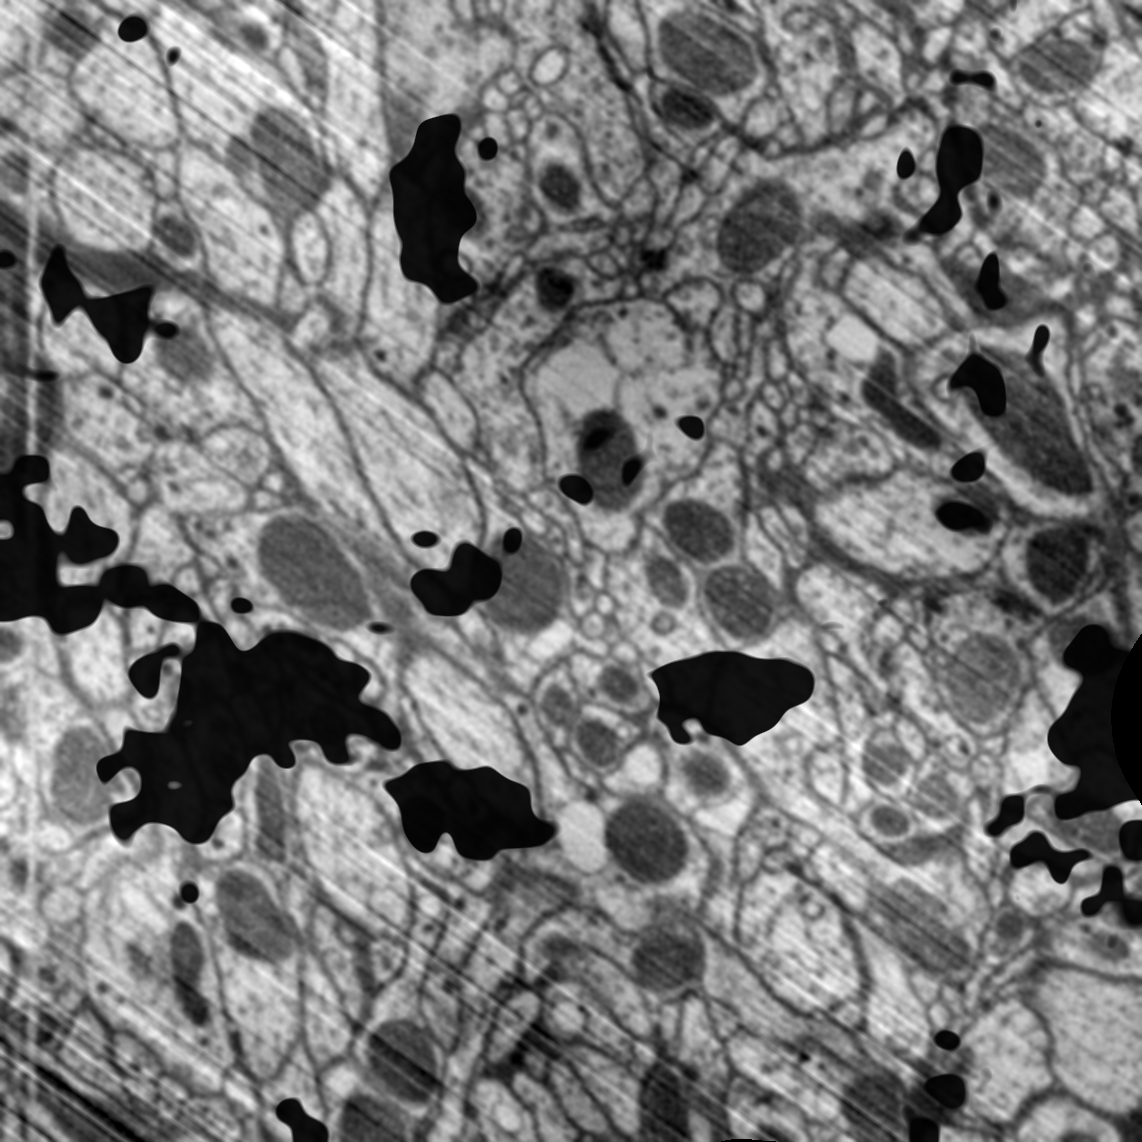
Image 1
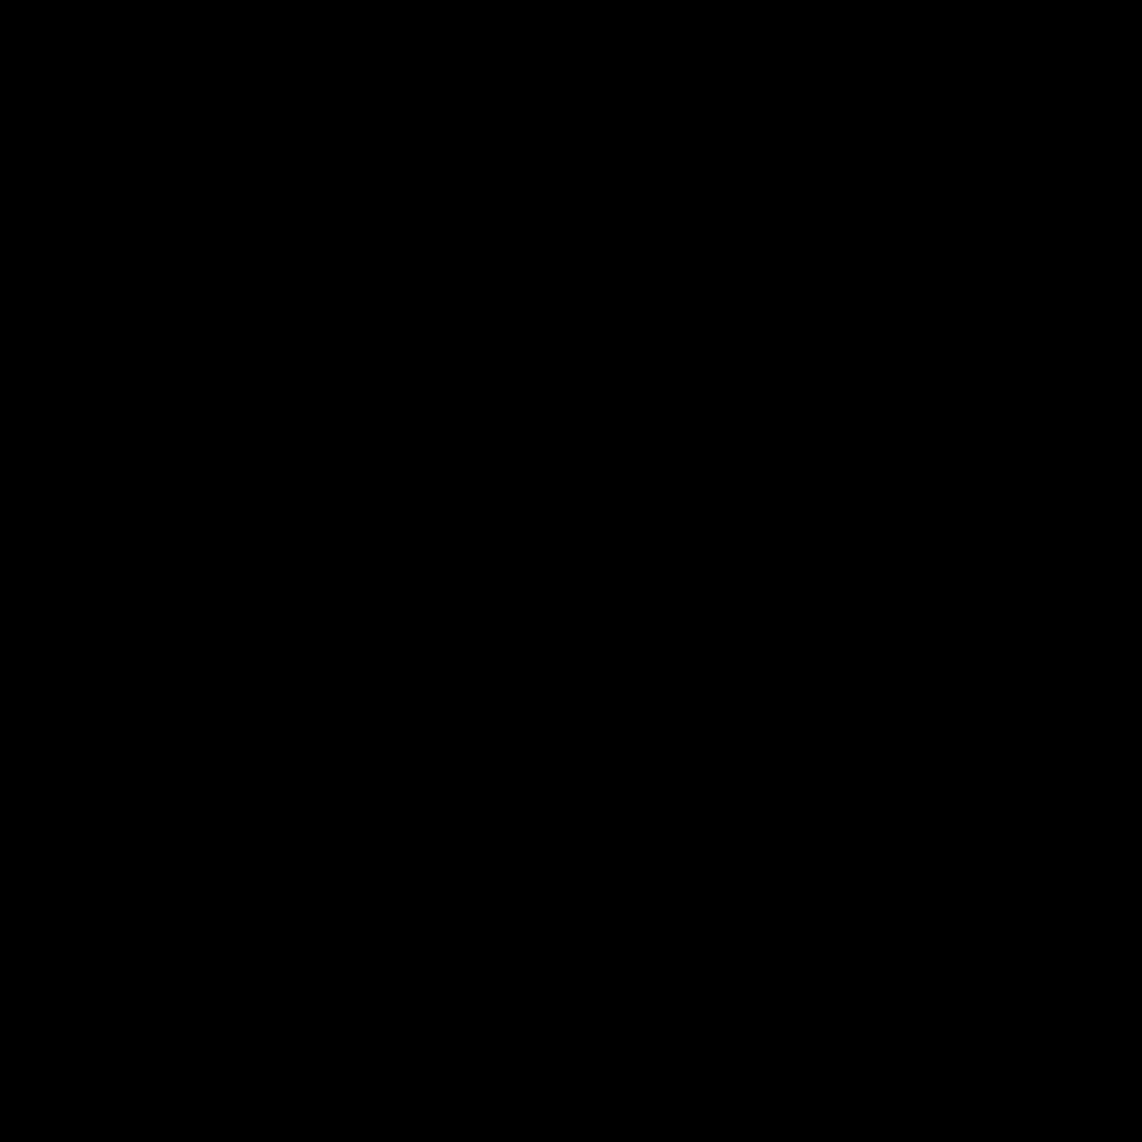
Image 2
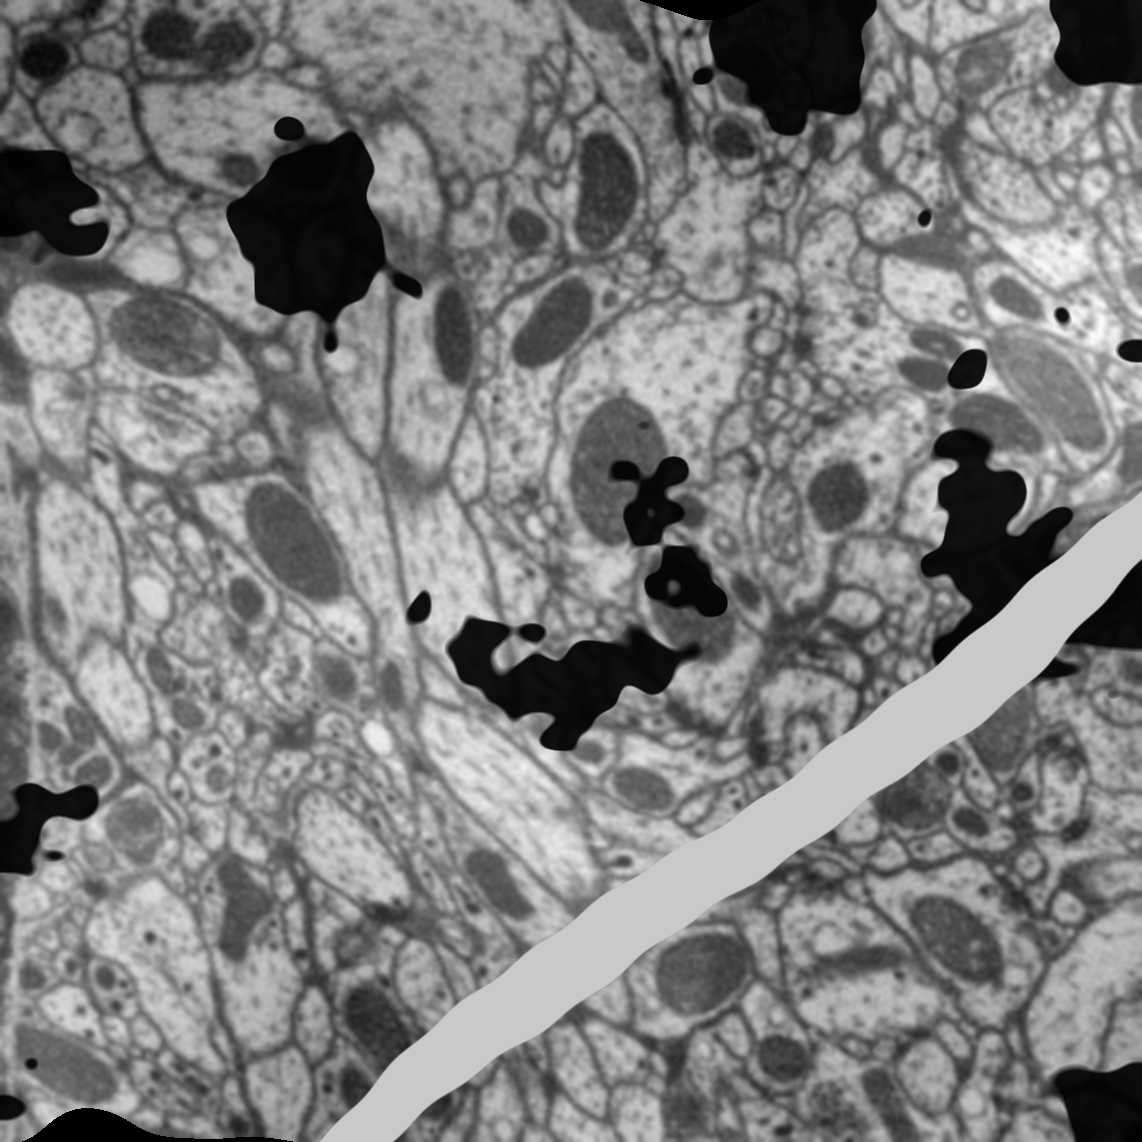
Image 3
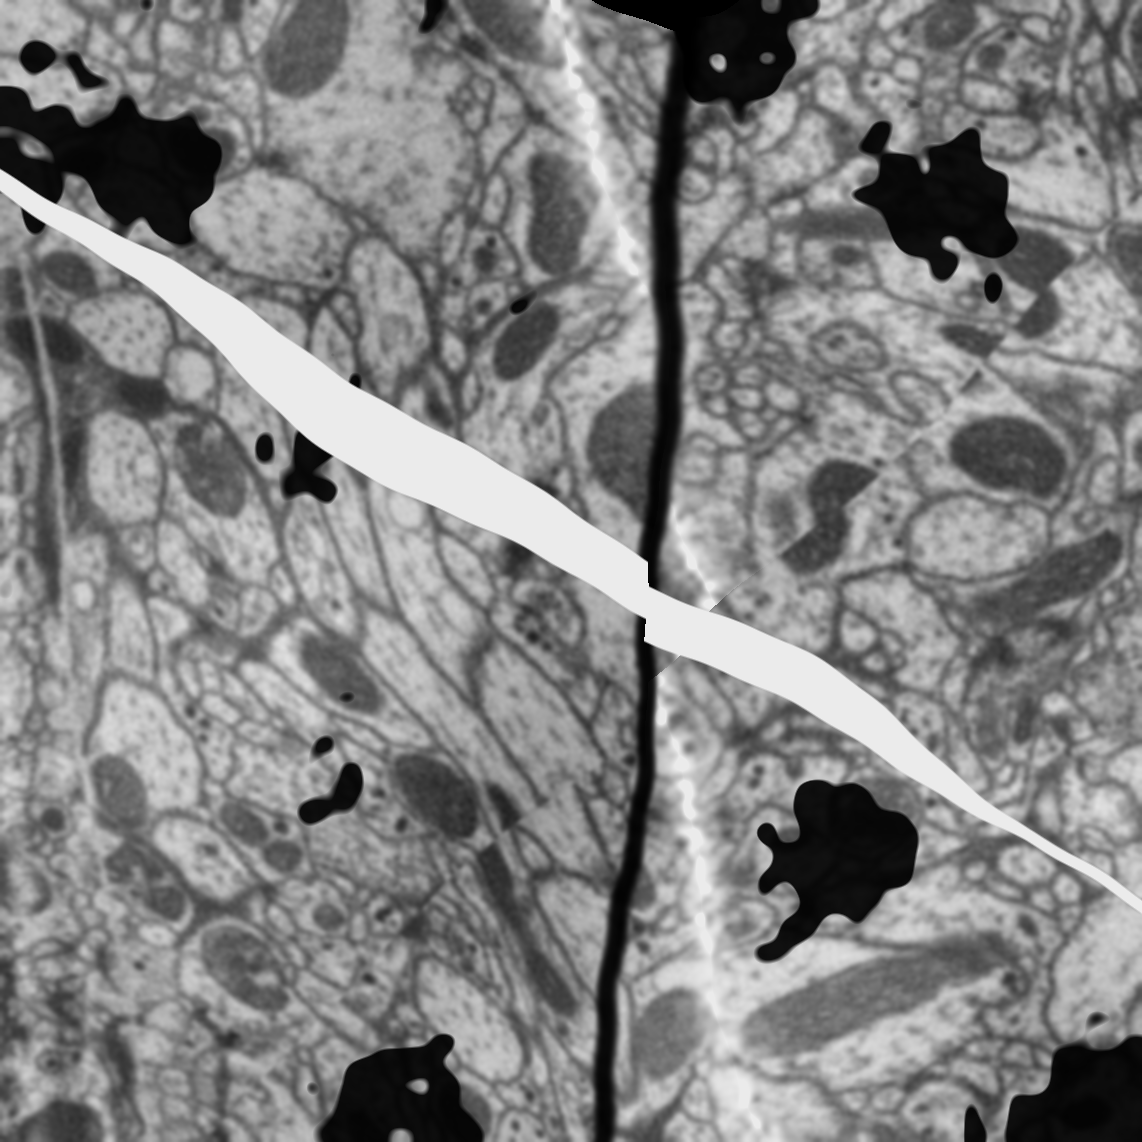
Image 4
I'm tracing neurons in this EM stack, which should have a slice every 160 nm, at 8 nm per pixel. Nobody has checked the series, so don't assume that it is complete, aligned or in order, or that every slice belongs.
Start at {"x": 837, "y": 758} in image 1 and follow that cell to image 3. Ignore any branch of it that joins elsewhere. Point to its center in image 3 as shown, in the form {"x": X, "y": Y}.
{"x": 854, "y": 818}

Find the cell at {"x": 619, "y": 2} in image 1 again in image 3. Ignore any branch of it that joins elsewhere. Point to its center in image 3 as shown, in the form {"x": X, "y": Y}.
{"x": 690, "y": 62}

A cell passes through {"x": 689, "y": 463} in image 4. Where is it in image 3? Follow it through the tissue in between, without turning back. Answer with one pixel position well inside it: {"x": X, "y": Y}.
{"x": 733, "y": 433}

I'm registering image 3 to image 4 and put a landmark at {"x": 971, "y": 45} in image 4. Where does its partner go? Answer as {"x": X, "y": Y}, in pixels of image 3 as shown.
{"x": 988, "y": 99}

